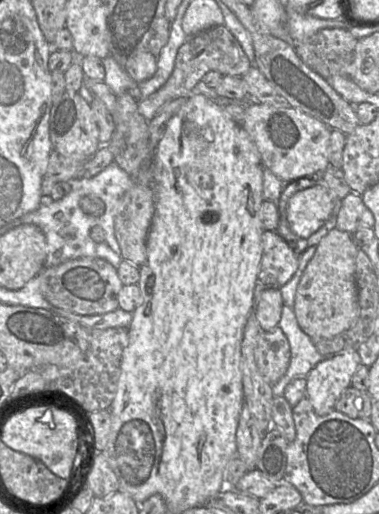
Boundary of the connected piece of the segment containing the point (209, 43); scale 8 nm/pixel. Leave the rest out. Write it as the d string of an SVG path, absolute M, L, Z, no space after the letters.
M225 25L214 26L194 36L188 36L178 49L170 77L160 89L147 98L138 100L138 112L150 121L167 101L191 95L192 89L207 72L218 71L222 75L242 77L251 65L240 43Z

